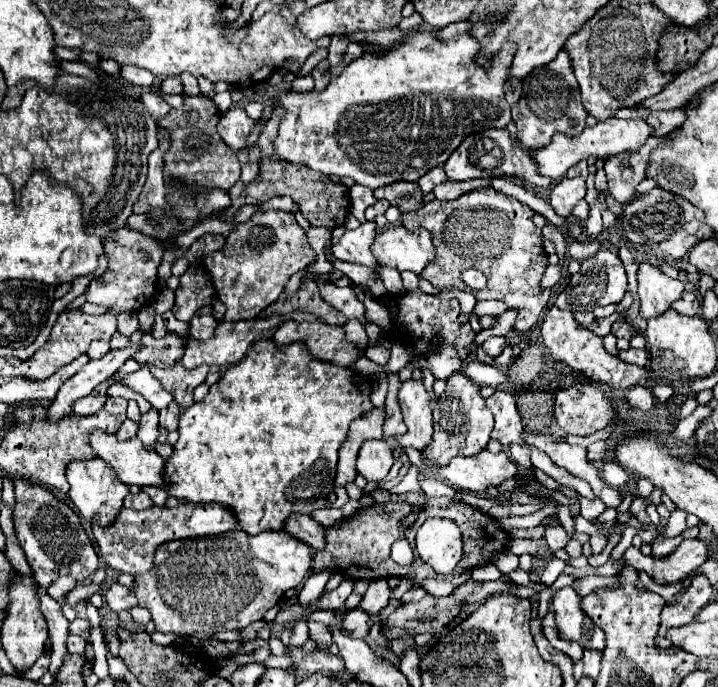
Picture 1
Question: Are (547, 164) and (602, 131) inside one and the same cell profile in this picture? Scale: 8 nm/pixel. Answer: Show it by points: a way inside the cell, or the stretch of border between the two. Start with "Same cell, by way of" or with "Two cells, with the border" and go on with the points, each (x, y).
Same cell, by way of (585, 143)

